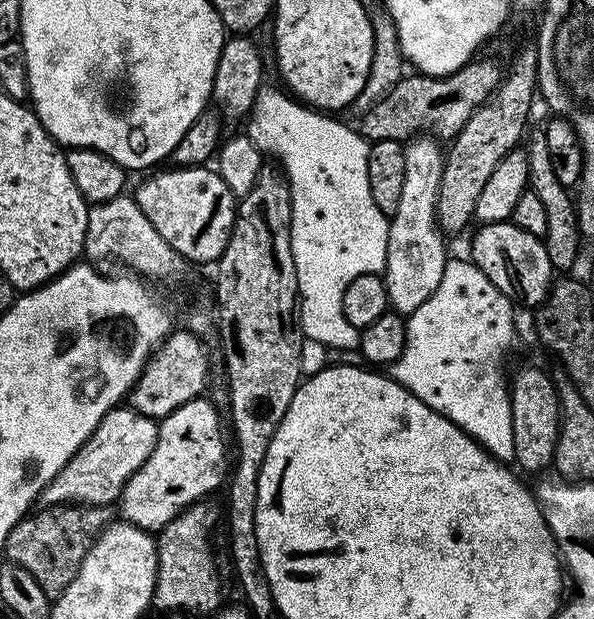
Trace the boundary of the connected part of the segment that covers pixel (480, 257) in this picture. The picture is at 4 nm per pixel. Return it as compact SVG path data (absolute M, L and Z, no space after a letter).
M512 222L482 224L476 230L478 232L473 236L471 263L483 270L483 274L491 278L496 288L520 307L522 304L530 310L540 308L555 279L555 269L551 258L547 258L544 239L527 234L527 230L519 230L519 226Z

